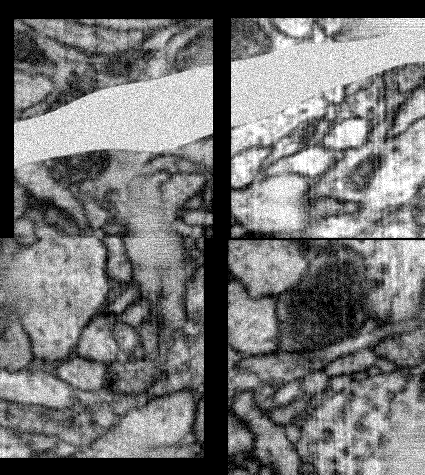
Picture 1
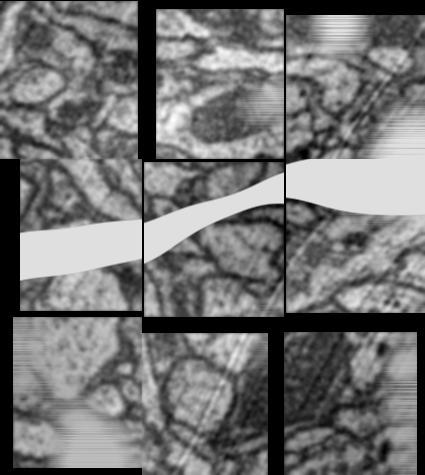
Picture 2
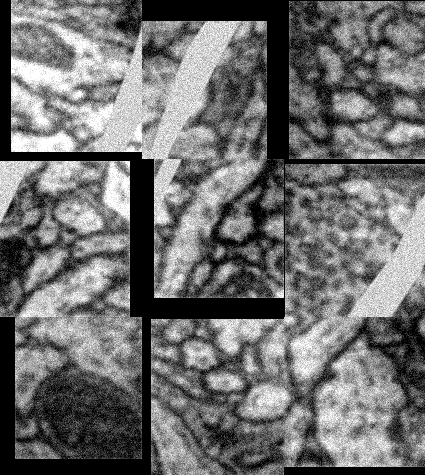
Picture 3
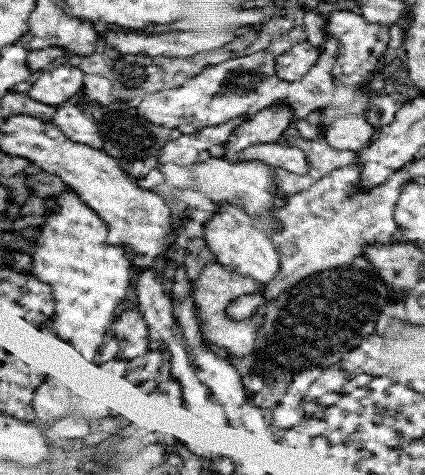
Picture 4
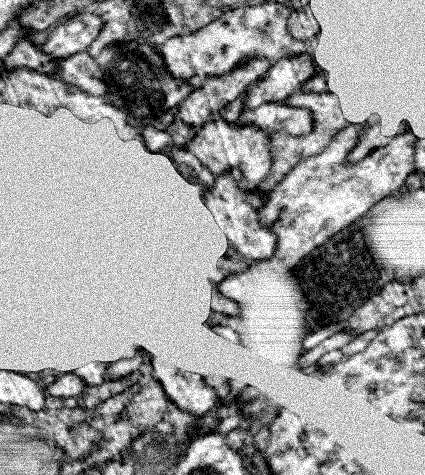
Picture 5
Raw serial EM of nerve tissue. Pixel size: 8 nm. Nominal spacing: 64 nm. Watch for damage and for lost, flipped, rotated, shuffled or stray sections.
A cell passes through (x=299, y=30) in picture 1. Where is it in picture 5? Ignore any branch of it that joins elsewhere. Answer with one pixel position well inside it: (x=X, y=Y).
(x=303, y=24)

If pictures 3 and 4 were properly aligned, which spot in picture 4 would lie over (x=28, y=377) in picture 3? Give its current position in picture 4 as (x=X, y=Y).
(x=392, y=275)

